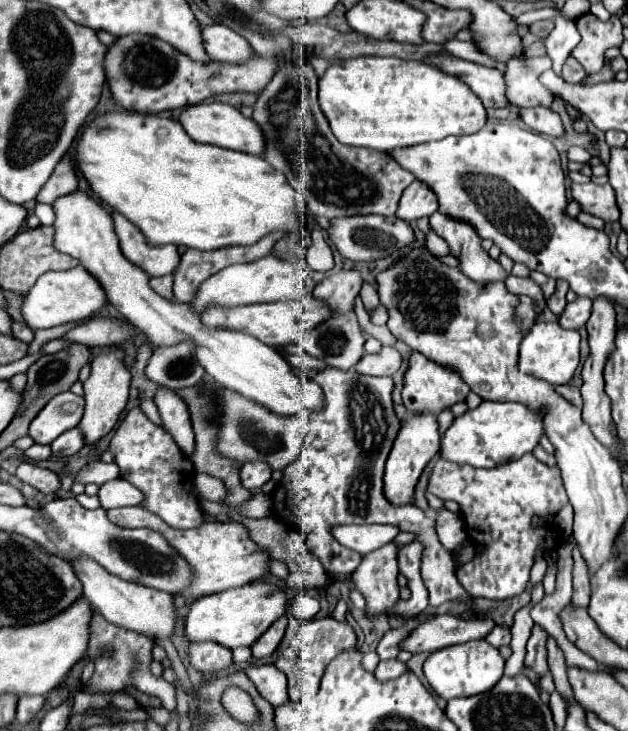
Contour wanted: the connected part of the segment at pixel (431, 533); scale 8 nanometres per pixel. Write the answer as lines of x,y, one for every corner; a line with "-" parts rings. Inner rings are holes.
324,367
308,375
308,379
322,387
324,409
322,413
310,413
310,431
306,435
304,449
300,457
282,471
282,481
274,491
276,515
286,525
296,525
306,533
312,553
320,557
328,575
352,573
362,559
362,555
352,553
332,537
332,525
392,523
402,531
412,531
426,547
422,559
422,579
430,591
428,607
440,607
442,603
456,599
468,601
470,595
456,579
452,557
438,541
434,521
430,521
424,511
414,505
390,505
382,493
384,463
392,449
394,437
400,431
400,419
396,417
392,403
394,379
366,377
354,369
340,371
332,367

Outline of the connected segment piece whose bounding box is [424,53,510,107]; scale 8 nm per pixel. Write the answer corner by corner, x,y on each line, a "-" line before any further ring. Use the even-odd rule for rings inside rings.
440,53
438,57
424,57
424,63
438,65
438,69
444,69
444,73
452,73
460,77
480,99
486,107
506,107
510,105
506,99
506,83
504,75
498,69
484,67
480,63
458,59
450,53

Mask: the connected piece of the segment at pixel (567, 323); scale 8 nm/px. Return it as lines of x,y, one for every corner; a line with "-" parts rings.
578,297
574,303
568,303
566,305
566,309
560,315
558,323
564,329
580,329
580,327
586,325
590,313
592,313
592,299

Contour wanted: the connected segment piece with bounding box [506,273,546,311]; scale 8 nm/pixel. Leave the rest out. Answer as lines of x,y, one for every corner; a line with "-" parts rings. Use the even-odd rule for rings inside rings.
508,275
506,277
506,287
508,291
516,293
516,295
530,295
534,299
534,305
536,309
544,311
546,307
546,301
544,301
544,295
542,295
542,289
538,283
534,283
530,277
516,277
516,275

